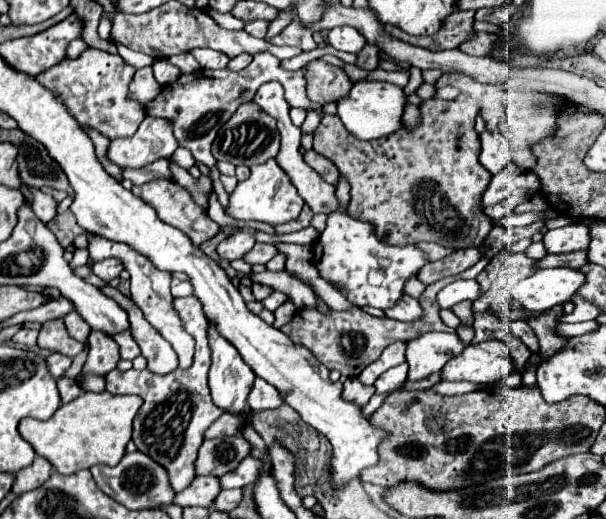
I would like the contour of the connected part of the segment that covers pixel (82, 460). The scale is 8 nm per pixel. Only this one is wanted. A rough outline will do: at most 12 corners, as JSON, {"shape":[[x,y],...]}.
{"shape":[[84,392],[20,436],[56,472],[116,466],[140,396]]}

